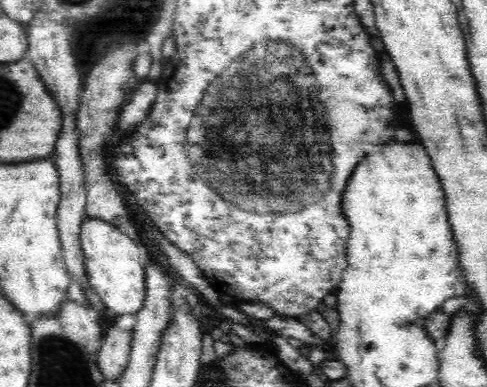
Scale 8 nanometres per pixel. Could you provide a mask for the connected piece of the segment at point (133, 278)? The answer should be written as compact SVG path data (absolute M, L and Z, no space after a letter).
M86 216L81 222L79 244L87 284L101 298L110 315L136 314L144 304L146 282L136 241L120 232L112 223Z

